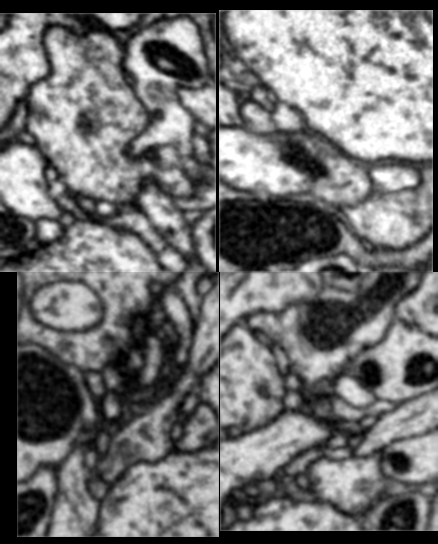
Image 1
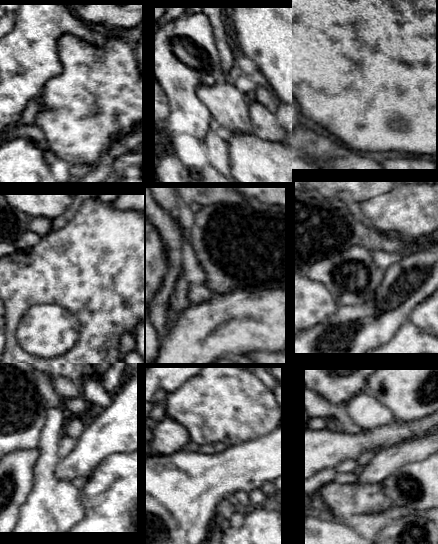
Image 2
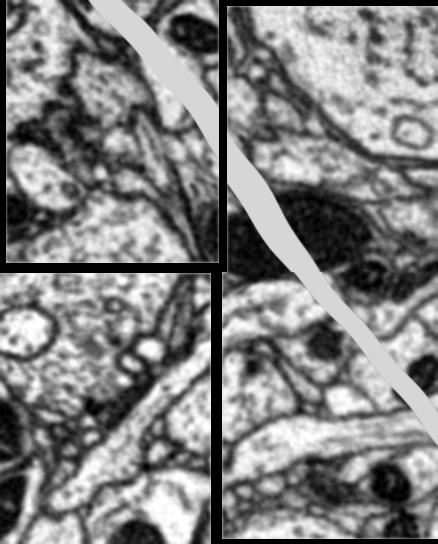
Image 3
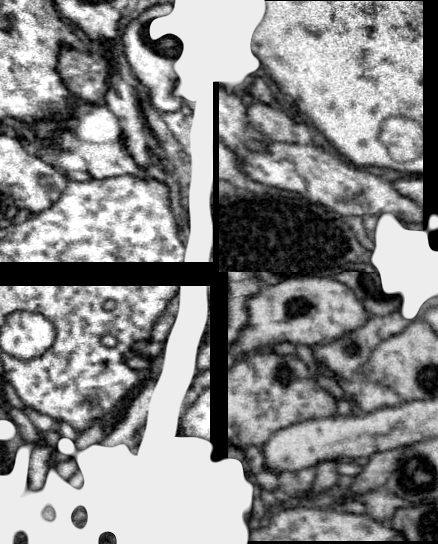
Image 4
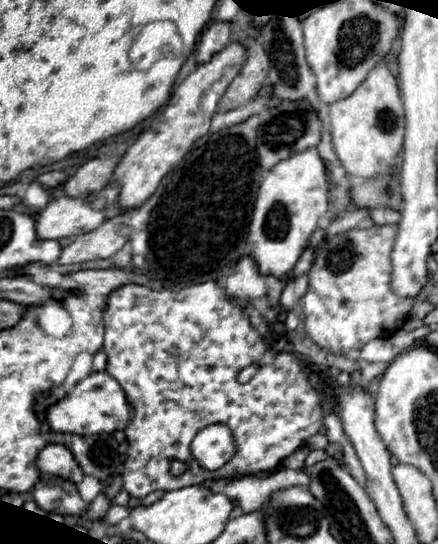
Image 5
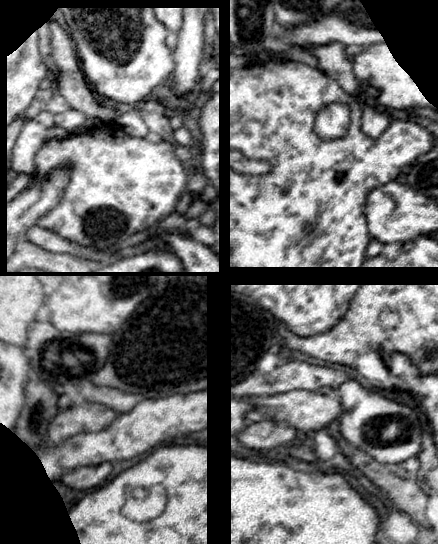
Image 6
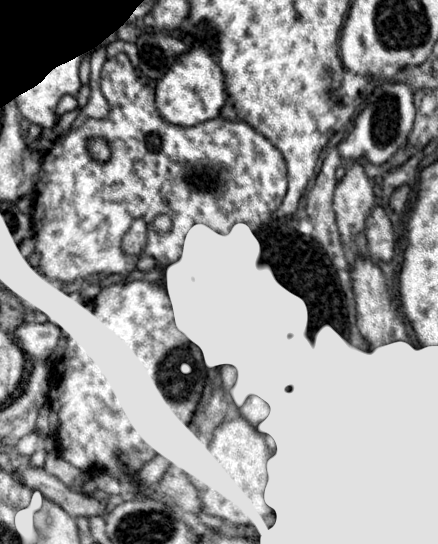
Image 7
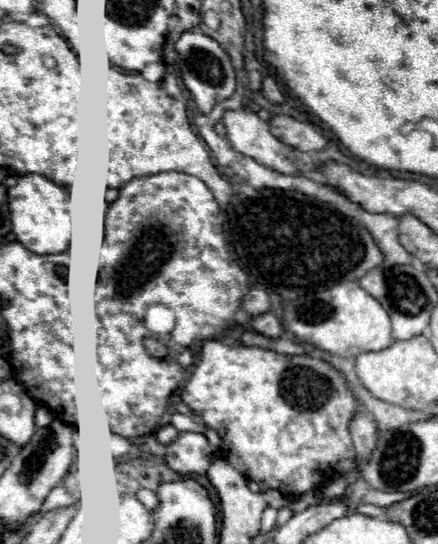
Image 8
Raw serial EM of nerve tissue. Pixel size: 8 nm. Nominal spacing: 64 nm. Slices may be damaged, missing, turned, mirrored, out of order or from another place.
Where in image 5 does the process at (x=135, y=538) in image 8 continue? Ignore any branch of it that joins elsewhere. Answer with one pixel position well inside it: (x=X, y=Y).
(x=415, y=488)

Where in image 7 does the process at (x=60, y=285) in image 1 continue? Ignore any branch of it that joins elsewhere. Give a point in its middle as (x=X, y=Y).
(x=98, y=151)

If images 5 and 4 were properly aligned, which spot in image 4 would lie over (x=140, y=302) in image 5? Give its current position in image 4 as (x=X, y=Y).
(x=160, y=198)

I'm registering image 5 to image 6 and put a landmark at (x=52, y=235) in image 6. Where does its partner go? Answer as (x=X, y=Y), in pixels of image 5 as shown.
(x=383, y=220)

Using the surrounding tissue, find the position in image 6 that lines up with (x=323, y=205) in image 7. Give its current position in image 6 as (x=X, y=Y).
(x=291, y=378)

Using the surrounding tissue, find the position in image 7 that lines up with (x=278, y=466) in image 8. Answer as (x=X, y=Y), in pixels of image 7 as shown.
(x=73, y=428)

